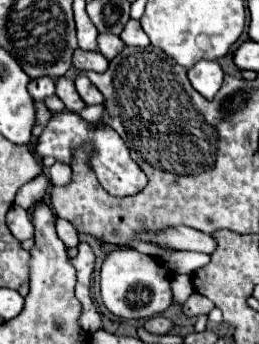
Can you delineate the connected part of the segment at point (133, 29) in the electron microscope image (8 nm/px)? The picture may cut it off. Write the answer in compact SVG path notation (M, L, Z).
M131 19L131 21L125 25L125 29L123 29L123 33L121 33L121 39L123 39L125 45L129 45L129 47L147 47L147 45L151 43L149 37L147 37L147 33L141 29L141 23L135 21L135 19Z

